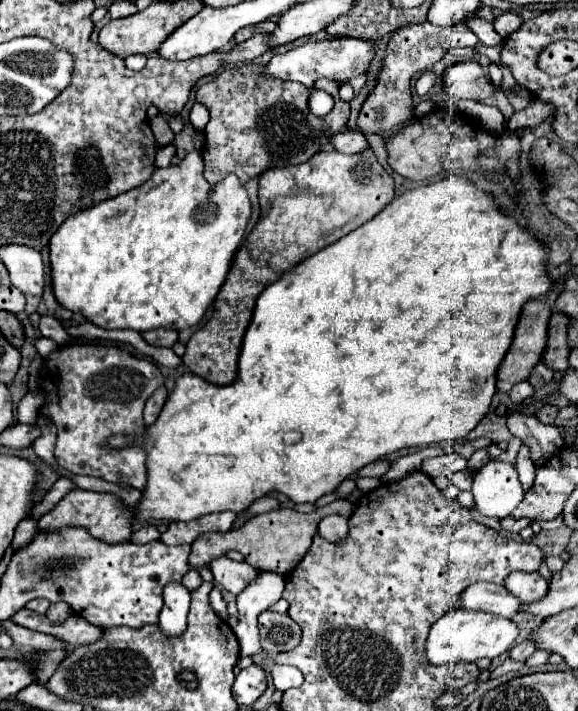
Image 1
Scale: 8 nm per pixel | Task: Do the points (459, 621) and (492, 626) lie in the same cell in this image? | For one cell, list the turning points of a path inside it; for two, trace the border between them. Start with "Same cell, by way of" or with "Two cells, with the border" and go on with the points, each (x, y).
Same cell, by way of (454, 631)

